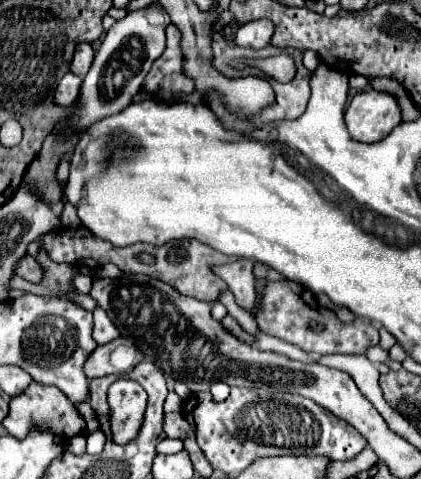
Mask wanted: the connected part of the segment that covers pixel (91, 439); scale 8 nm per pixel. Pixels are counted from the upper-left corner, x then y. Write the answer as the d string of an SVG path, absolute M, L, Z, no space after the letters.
M101 430L91 432L87 436L87 452L89 454L99 454L103 450L103 446L105 446L105 434Z

